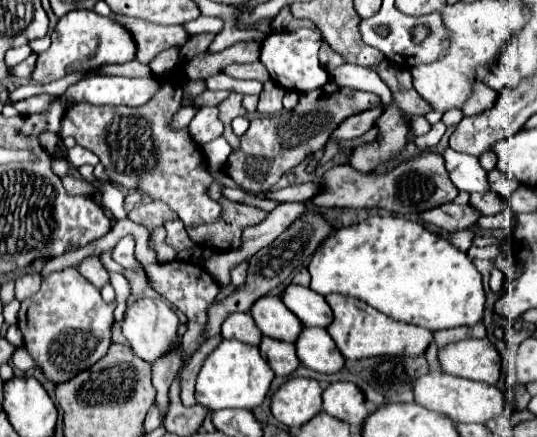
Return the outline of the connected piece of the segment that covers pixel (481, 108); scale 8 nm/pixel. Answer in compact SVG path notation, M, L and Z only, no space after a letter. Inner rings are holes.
M478 81L476 83L476 93L472 95L472 101L468 101L468 105L462 107L464 117L484 113L486 109L490 109L496 103L496 97L498 97L498 93L494 89L490 89L488 85L484 85L484 83Z

